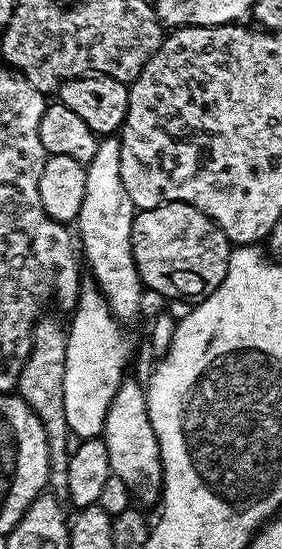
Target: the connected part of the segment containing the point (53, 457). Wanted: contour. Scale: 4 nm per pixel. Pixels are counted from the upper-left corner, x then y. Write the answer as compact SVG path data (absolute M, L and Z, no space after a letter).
M41 317L35 323L35 333L31 336L31 352L19 374L17 394L37 413L49 441L49 461L51 462L50 490L56 496L67 493L67 470L71 460L73 436L65 419L64 376L66 359L67 331L64 324L55 319Z

